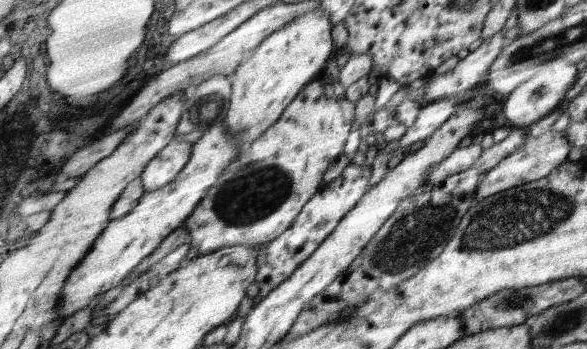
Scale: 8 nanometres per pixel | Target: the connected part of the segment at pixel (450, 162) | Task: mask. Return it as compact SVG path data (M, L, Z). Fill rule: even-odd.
M472 144L469 147L458 148L452 155L449 155L449 158L445 158L434 167L428 175L425 185L429 187L431 184L444 181L446 177L451 177L451 175L469 169L473 163L476 163L481 153L482 147L480 145Z

